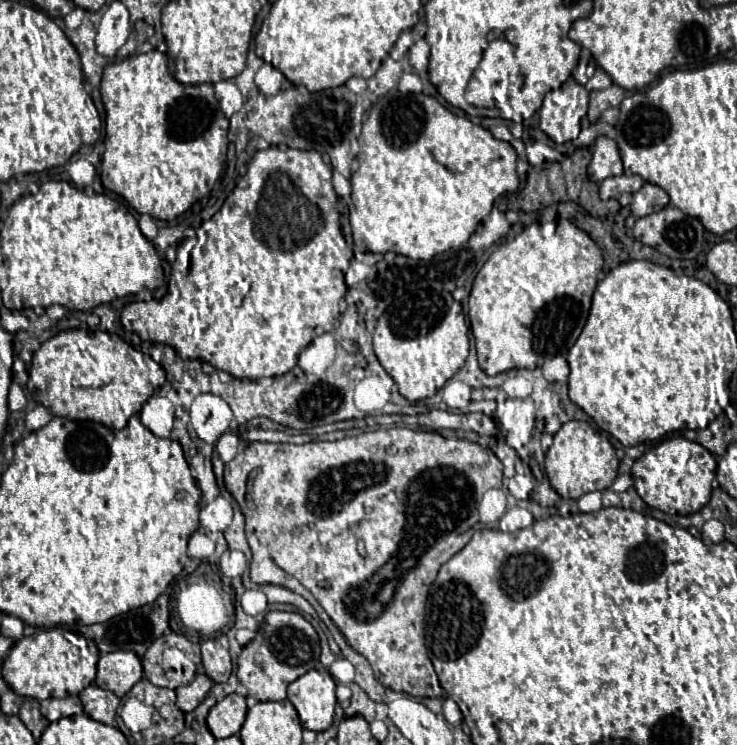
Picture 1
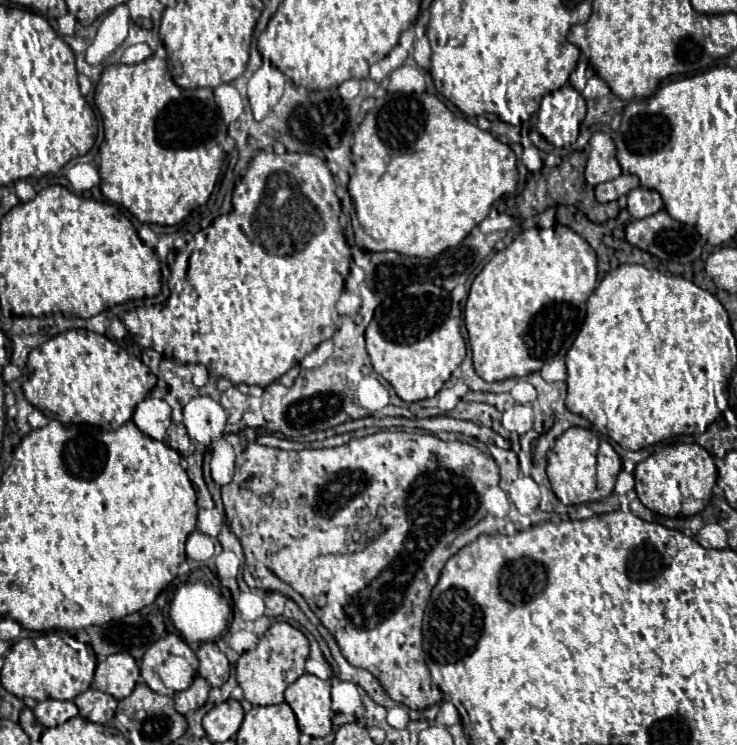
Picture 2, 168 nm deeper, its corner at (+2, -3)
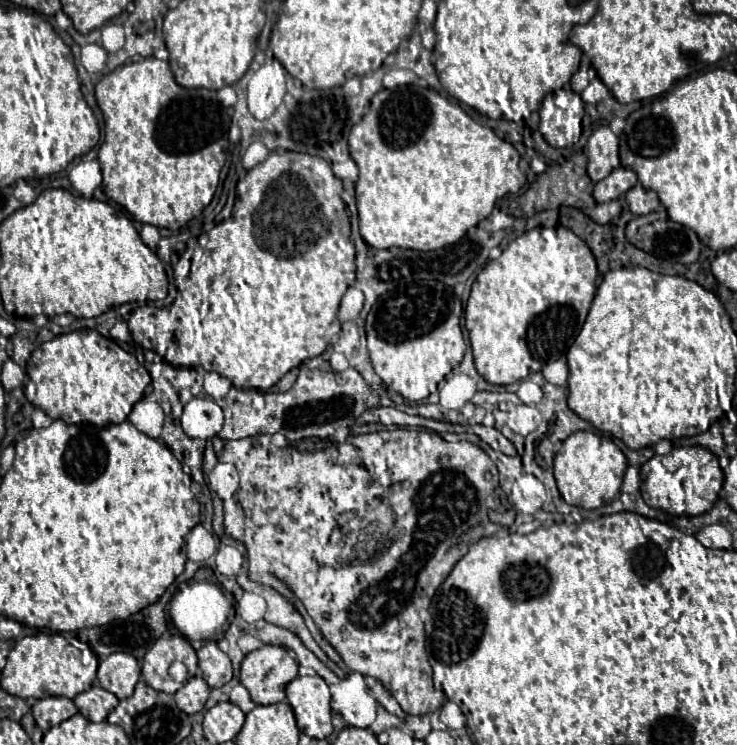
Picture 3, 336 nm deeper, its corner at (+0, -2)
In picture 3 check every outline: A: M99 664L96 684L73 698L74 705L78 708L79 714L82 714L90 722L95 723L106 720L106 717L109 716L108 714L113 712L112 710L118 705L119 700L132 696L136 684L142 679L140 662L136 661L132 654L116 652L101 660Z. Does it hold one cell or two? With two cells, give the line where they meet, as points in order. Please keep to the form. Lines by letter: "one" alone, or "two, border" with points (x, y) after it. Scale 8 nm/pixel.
A: two, border (96, 684), (111, 691), (119, 699)

